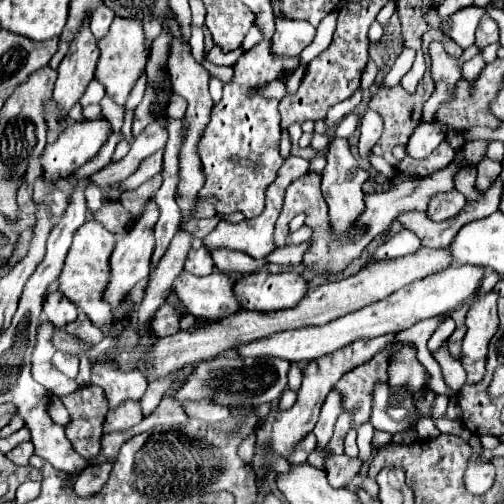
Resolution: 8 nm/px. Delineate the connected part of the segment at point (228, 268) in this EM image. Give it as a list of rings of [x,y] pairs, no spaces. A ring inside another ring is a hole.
[[[211,250],[211,256],[215,260],[217,270],[225,272],[225,274],[233,274],[233,272],[243,272],[243,274],[251,274],[261,270],[263,265],[267,264],[266,259],[255,260],[243,252],[237,250]]]

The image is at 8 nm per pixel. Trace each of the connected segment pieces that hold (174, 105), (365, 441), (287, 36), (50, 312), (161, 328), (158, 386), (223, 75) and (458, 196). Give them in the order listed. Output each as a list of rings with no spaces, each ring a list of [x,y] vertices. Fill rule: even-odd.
[[[172,93],[167,107],[167,116],[169,118],[181,119],[184,117],[186,109],[187,101],[183,97]]]
[[[365,423],[357,430],[357,445],[359,448],[359,459],[367,461],[372,454],[371,440],[374,434],[374,428],[370,423]]]
[[[275,18],[277,30],[271,38],[271,52],[279,56],[297,56],[305,46],[309,46],[315,38],[315,26],[303,20]]]
[[[53,292],[45,298],[43,312],[45,312],[45,318],[57,328],[63,328],[77,318],[77,306],[61,292]]]
[[[163,304],[157,310],[157,316],[153,316],[153,320],[149,320],[149,328],[153,328],[153,336],[157,336],[157,338],[169,336],[169,334],[177,332],[179,318],[181,318],[181,314],[177,314],[171,304]]]
[[[169,378],[157,380],[157,382],[151,382],[151,384],[149,384],[145,396],[141,398],[141,410],[145,416],[149,416],[149,414],[155,410],[155,406],[157,406],[159,400],[165,396],[165,392],[169,390],[169,386],[171,386]]]
[[[203,57],[202,65],[213,77],[219,78],[221,82],[229,82],[233,78],[233,68],[231,66],[216,66],[206,57]]]
[[[447,192],[447,194],[437,194],[431,204],[429,204],[429,218],[435,220],[435,222],[441,222],[441,220],[447,220],[447,218],[453,218],[455,214],[459,214],[467,204],[467,198],[461,194],[461,192]]]

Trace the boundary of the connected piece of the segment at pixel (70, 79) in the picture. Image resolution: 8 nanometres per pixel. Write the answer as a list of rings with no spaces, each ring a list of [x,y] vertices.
[[[85,24],[85,28],[81,28],[81,32],[71,42],[67,56],[59,64],[59,78],[53,88],[53,100],[57,100],[63,116],[67,116],[73,104],[81,100],[89,80],[93,80],[97,58],[97,40],[91,34],[89,24]]]

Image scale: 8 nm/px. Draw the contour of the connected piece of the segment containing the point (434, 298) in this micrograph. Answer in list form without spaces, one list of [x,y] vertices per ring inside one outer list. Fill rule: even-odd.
[[[449,266],[435,276],[425,276],[423,280],[417,280],[413,284],[407,284],[405,288],[393,292],[391,296],[369,304],[367,308],[361,308],[357,312],[345,314],[339,320],[333,320],[323,326],[305,326],[305,328],[295,328],[295,330],[285,330],[285,332],[275,332],[273,336],[263,336],[261,340],[251,340],[245,344],[237,344],[233,350],[239,356],[275,356],[283,358],[289,362],[301,362],[301,360],[317,360],[321,356],[327,356],[353,340],[367,340],[383,334],[395,334],[401,332],[419,320],[433,318],[439,314],[445,314],[447,310],[457,308],[465,300],[469,300],[481,286],[481,280],[485,276],[485,270],[481,266]]]

